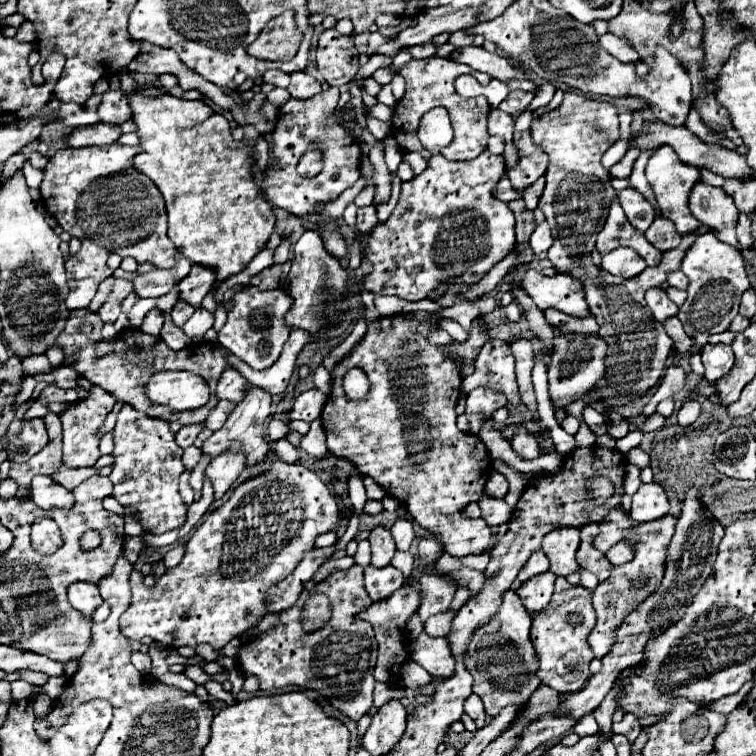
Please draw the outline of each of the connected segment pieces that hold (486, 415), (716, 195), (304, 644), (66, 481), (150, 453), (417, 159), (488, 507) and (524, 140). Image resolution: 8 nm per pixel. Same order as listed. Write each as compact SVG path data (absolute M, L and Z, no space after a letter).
M474 388L468 394L468 402L466 402L466 416L470 422L470 434L478 434L480 428L484 426L486 420L492 418L492 412L506 406L506 398L500 392L494 390L486 390L486 388Z
M704 182L694 184L690 192L690 212L702 224L712 228L722 242L738 246L734 232L738 208L734 208L734 200L730 200L730 196L722 192L722 188L714 188Z
M352 566L348 570L334 570L326 580L318 582L314 588L316 594L326 594L330 598L330 608L332 608L332 616L330 620L314 630L314 632L306 632L302 634L302 638L286 638L286 640L268 640L268 634L264 634L258 640L250 640L246 642L244 650L238 656L238 664L242 666L242 674L244 676L258 676L260 678L260 688L262 690L278 690L284 686L298 686L298 688L314 688L318 690L322 696L326 698L334 698L332 704L334 708L338 708L340 712L348 714L352 720L360 720L362 714L366 714L372 706L372 690L374 690L374 664L376 664L376 638L374 638L374 630L370 628L368 622L358 618L358 612L362 612L364 608L368 608L372 604L370 596L364 590L364 580L362 580L362 566Z
M62 464L60 470L56 472L56 478L54 478L54 480L58 480L64 488L72 490L72 488L76 488L80 482L84 482L86 478L90 478L90 476L94 476L94 474L104 474L104 476L106 476L108 472L110 472L110 466L96 470L96 468L66 468L66 464Z
M124 404L114 434L114 464L110 472L110 482L114 484L114 498L124 506L134 510L132 518L142 526L142 530L152 534L164 534L168 530L180 528L186 520L186 506L178 492L178 478L184 472L182 448L174 440L174 432L162 418L150 418L138 412L130 404Z
M404 152L402 160L412 166L412 172L414 172L414 174L420 174L420 172L428 166L428 162L426 162L418 152Z
M482 494L482 500L478 500L478 506L480 506L482 518L486 520L488 526L498 526L498 524L510 520L512 510L504 500L494 500L492 496Z
M524 110L518 116L516 128L514 128L514 144L520 152L520 164L508 172L508 178L514 184L514 188L518 188L520 194L526 188L530 188L540 176L544 176L544 172L548 168L548 156L538 146L534 146L530 140L532 114L534 112Z

